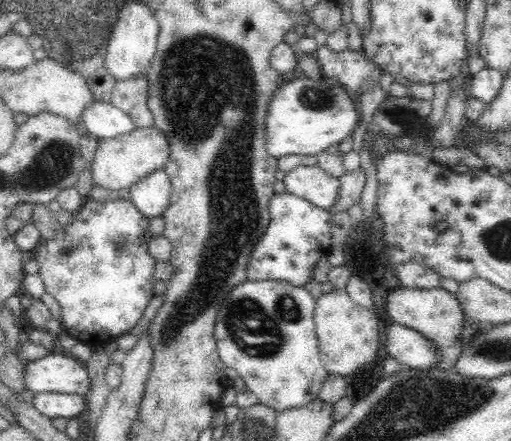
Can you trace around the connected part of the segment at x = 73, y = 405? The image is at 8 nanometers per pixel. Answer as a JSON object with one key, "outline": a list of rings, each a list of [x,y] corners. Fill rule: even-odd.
{"outline":[[[41,392],[32,395],[31,404],[47,418],[79,418],[85,413],[85,398],[77,394]]]}

